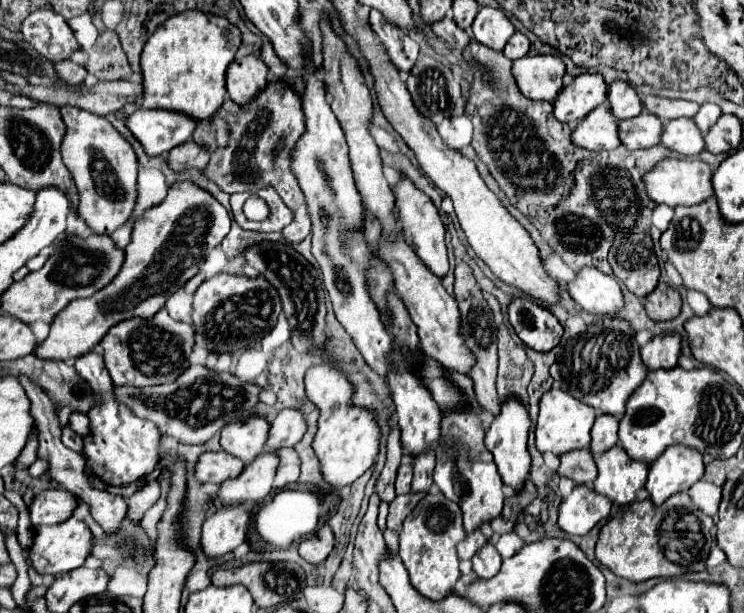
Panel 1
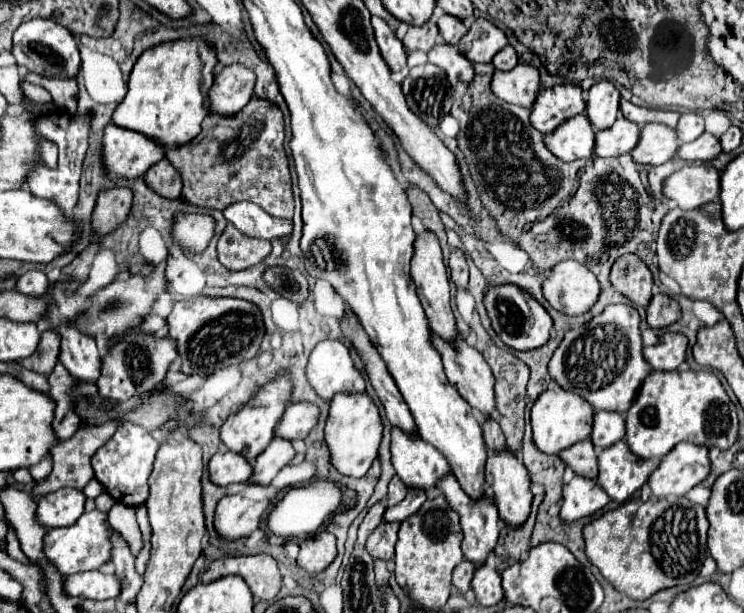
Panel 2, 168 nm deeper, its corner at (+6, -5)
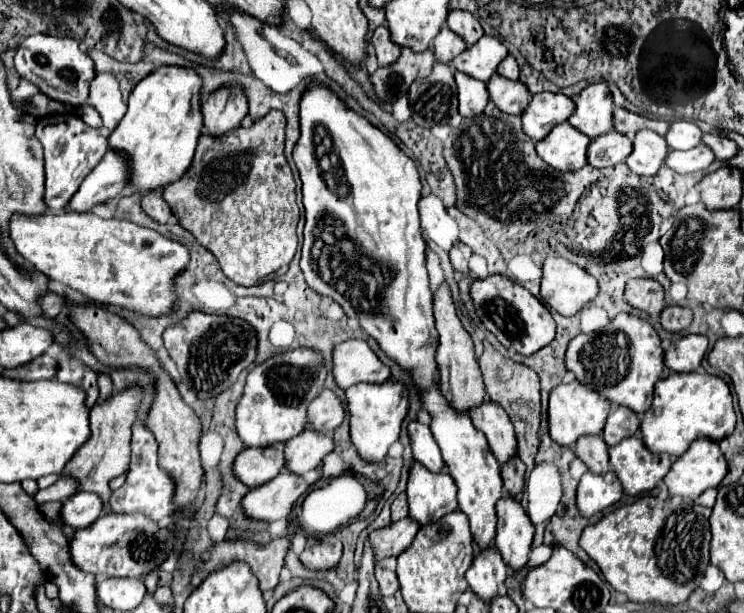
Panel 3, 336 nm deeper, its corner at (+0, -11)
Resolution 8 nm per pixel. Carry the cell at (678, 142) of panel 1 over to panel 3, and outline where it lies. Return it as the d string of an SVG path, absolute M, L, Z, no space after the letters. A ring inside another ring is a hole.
M638 131L634 137L634 151L626 159L628 167L644 177L652 177L668 157L668 143L656 131Z

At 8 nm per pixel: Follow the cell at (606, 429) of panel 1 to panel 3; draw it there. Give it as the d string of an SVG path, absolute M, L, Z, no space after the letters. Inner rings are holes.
M614 407L608 415L606 427L602 431L604 441L608 443L608 447L618 445L624 437L632 437L638 433L640 427L640 419L634 411L626 409L626 407Z

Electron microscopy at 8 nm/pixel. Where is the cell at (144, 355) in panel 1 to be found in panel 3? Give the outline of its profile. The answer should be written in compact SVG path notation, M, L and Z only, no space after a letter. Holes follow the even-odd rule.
M134 383L122 391L116 391L110 399L100 401L92 407L90 411L90 439L88 443L84 443L80 447L80 451L76 451L76 455L72 457L72 463L68 463L68 467L62 473L70 473L78 479L80 483L80 491L90 491L100 495L102 499L102 509L110 511L110 487L108 481L126 473L128 471L128 463L130 463L130 427L136 421L136 411L140 407L144 395L144 387Z

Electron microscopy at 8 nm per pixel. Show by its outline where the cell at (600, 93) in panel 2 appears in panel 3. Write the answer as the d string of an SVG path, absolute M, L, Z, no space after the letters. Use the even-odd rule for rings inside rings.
M606 83L588 85L578 101L576 111L568 119L576 129L596 139L614 129L614 101Z

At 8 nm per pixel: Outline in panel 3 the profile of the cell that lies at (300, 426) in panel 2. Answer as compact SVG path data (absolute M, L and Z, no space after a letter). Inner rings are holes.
M324 389L310 405L308 405L308 429L324 431L332 435L332 431L342 423L344 407L342 401L328 389Z

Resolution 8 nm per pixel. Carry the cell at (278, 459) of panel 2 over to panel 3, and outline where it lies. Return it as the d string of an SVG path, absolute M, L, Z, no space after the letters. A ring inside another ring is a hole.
M304 429L284 445L284 469L294 475L304 475L320 465L324 455L332 451L332 437Z

